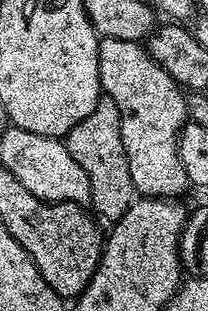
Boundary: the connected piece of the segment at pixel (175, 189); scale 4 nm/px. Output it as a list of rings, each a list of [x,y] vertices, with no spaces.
[[[110,37],[101,39],[98,66],[103,95],[109,96],[114,106],[118,106],[122,122],[122,146],[126,146],[126,162],[130,162],[130,178],[134,178],[137,193],[154,200],[180,198],[190,188],[186,170],[182,170],[182,158],[178,158],[178,138],[190,120],[185,89],[176,84],[174,78],[170,78],[170,74],[166,74],[166,70],[158,66],[158,62],[154,62],[147,47],[140,42]]]

